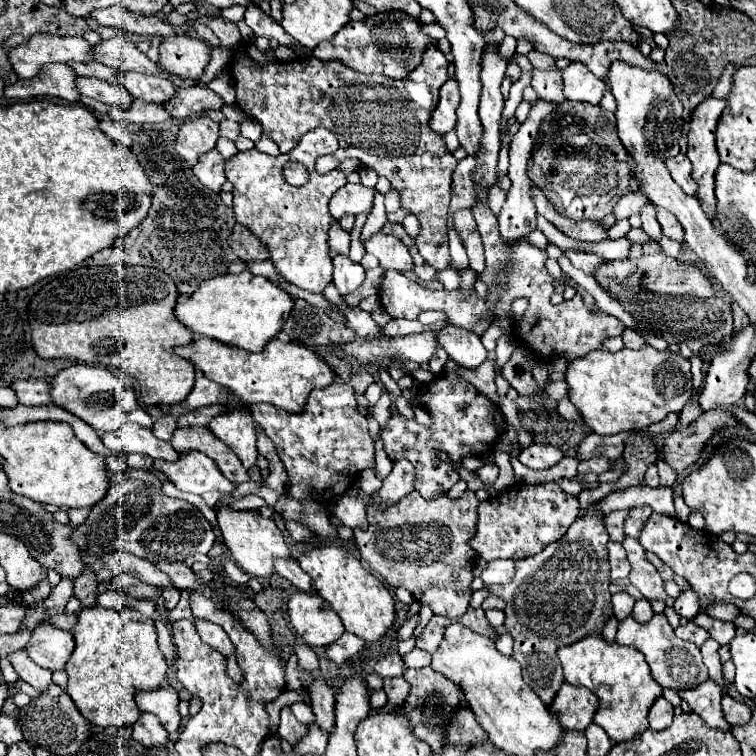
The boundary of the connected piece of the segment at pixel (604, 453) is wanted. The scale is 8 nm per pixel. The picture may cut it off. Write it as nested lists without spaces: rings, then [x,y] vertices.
[[[590,433],[580,447],[576,449],[576,459],[586,461],[592,457],[606,457],[610,461],[616,461],[620,457],[620,453],[624,451],[624,437],[626,433],[620,435],[610,435],[610,437],[602,437],[598,433]]]

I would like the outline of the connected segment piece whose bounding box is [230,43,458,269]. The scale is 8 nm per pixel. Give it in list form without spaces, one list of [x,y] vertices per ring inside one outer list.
[[[242,43],[230,61],[230,75],[236,89],[236,105],[252,119],[262,123],[264,135],[272,139],[282,153],[288,153],[306,131],[316,127],[326,127],[338,135],[340,149],[317,160],[316,171],[326,174],[344,159],[358,159],[362,165],[374,169],[378,175],[386,177],[392,183],[392,189],[400,193],[400,207],[414,213],[420,219],[422,231],[416,239],[416,247],[428,265],[434,269],[452,267],[448,251],[448,203],[450,203],[450,179],[456,159],[446,149],[442,137],[428,127],[430,115],[438,103],[438,89],[448,79],[448,62],[443,53],[432,43],[422,59],[422,65],[416,67],[406,79],[386,79],[384,75],[364,75],[358,73],[340,61],[322,61],[314,55],[300,55],[292,61],[278,61],[266,53],[260,53],[254,43]]]

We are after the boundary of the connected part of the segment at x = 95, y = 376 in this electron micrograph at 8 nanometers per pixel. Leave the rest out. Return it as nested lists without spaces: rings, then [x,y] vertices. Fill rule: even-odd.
[[[72,365],[72,367],[60,371],[52,379],[50,385],[52,385],[52,401],[56,405],[64,407],[66,411],[74,413],[76,417],[80,417],[88,425],[92,425],[98,433],[114,431],[126,421],[138,423],[140,427],[146,427],[146,429],[152,429],[152,425],[154,425],[152,417],[138,405],[134,389],[126,387],[126,385],[122,387],[122,379],[104,367]]]

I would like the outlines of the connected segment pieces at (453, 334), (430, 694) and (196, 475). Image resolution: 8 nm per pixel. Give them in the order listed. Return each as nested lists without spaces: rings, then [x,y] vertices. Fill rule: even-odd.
[[[448,323],[440,331],[436,331],[436,335],[438,335],[440,347],[450,355],[450,359],[454,359],[456,363],[468,369],[476,369],[486,359],[486,349],[480,337],[474,335],[472,331],[466,331]]]
[[[430,667],[410,669],[404,673],[404,677],[412,685],[410,697],[406,699],[406,715],[410,719],[410,727],[418,739],[426,741],[432,747],[434,753],[442,753],[446,743],[446,727],[452,719],[452,709],[456,709],[456,703],[462,703],[464,697],[452,681],[448,681],[446,677],[438,677],[438,673],[434,673]]]
[[[200,451],[180,455],[180,459],[174,463],[154,461],[154,467],[160,469],[180,491],[186,493],[194,495],[204,495],[206,491],[232,493],[236,489],[236,485],[222,477],[216,463]]]

